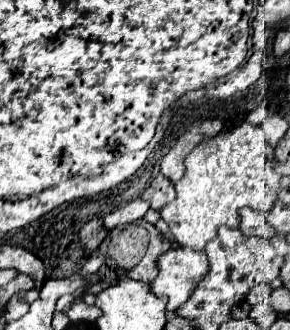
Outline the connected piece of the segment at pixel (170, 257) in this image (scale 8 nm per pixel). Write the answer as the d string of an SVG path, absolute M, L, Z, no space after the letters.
M186 247L170 249L158 259L158 277L150 283L156 297L166 297L166 309L174 313L184 305L202 277L208 273L208 257L204 251L192 251Z

